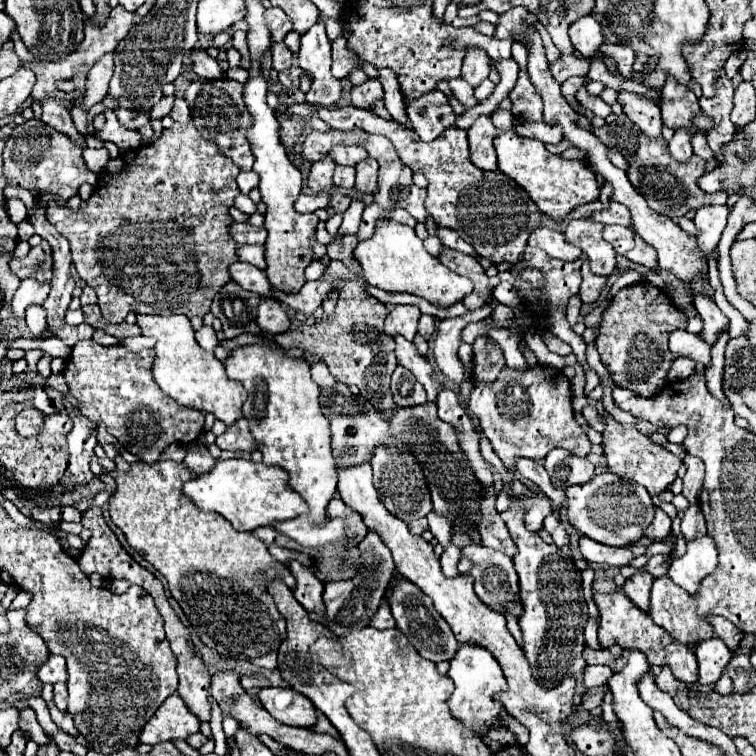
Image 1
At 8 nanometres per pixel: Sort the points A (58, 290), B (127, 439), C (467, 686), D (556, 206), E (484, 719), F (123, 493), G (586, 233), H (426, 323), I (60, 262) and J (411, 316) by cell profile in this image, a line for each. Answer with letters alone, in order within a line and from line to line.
A I
B
C E
D
F
G
H
J

